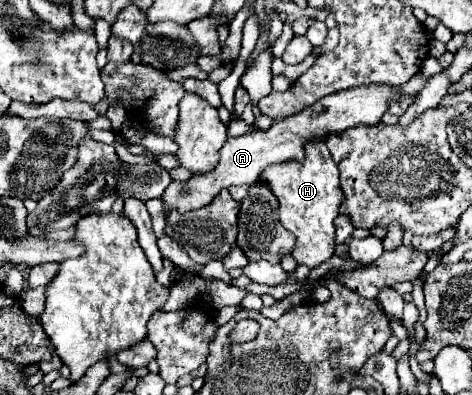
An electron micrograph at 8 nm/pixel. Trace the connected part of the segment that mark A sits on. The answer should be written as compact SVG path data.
M422 72L412 76L412 80L408 80L406 84L368 84L368 86L356 86L356 88L348 88L330 96L324 96L322 100L314 102L312 106L308 106L306 110L302 110L300 114L282 118L280 122L274 122L268 130L254 130L250 134L244 136L236 136L236 138L228 138L226 144L220 148L220 162L212 172L206 174L196 174L192 176L186 184L184 182L172 182L164 194L162 194L162 202L164 202L164 212L168 214L170 210L178 210L178 212L188 212L188 210L198 210L206 204L210 204L214 200L214 196L230 186L240 186L240 184L252 184L256 180L256 176L260 176L260 172L264 168L268 168L270 164L276 162L288 162L288 160L304 160L304 148L308 142L312 140L326 140L328 134L332 136L332 132L344 132L348 128L354 126L376 126L384 112L388 110L390 102L398 100L400 96L416 96L422 92L424 84L428 84L430 76L424 76Z

